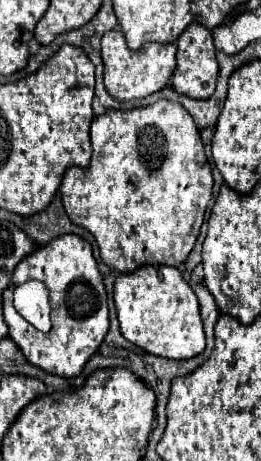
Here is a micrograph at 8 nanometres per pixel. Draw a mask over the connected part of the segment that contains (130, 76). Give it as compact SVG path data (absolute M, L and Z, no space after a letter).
M111 30L101 40L101 56L105 64L105 90L117 100L135 100L145 98L167 86L175 70L175 44L145 44L141 50L131 52L127 48L125 36L121 30Z

